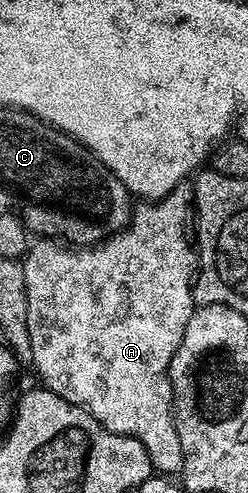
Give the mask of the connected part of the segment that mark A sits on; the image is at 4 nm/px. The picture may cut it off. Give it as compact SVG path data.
M189 183L177 184L162 200L143 203L143 208L133 209L130 222L120 232L107 236L101 244L93 246L67 246L62 242L55 242L50 238L42 238L31 243L28 251L21 261L26 283L26 297L28 298L28 334L30 335L29 359L34 360L34 368L43 385L64 398L69 404L83 408L92 418L96 418L108 430L116 434L124 434L136 438L148 450L150 461L155 469L162 474L178 474L182 471L182 451L180 438L176 434L174 425L174 395L170 385L170 363L172 356L184 338L184 330L188 326L188 318L192 318L196 301L192 291L192 281L196 276L196 252L186 241L186 215L191 215L194 202L194 189Z

